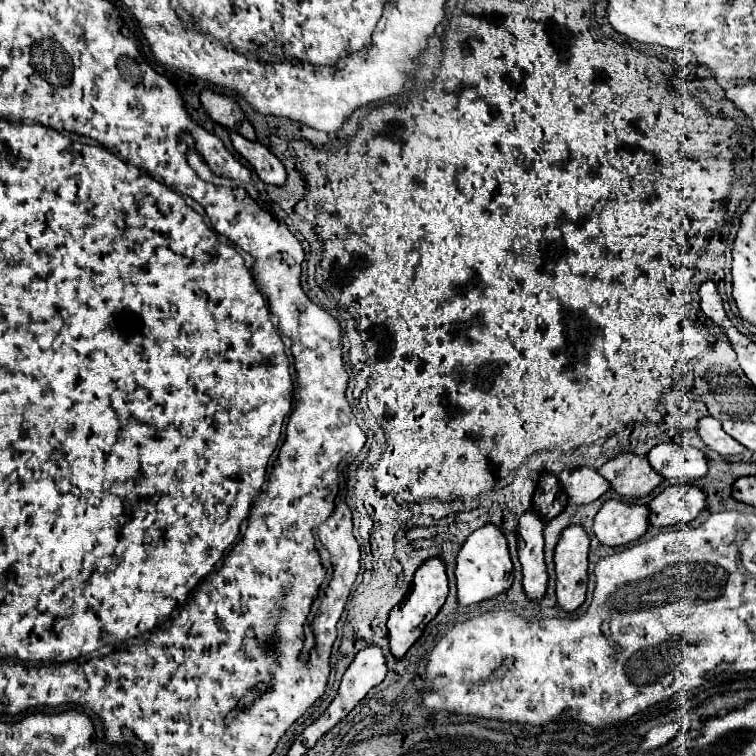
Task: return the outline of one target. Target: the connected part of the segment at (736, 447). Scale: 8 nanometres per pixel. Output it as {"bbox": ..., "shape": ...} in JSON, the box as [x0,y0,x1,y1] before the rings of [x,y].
{"bbox":[697,418,745,454],"shape":[[[701,418],[697,430],[699,430],[701,440],[703,440],[709,448],[713,448],[713,450],[717,450],[717,452],[721,452],[721,454],[739,454],[739,452],[745,450],[737,440],[733,440],[733,438],[723,430],[721,420],[717,420],[717,418]]]}

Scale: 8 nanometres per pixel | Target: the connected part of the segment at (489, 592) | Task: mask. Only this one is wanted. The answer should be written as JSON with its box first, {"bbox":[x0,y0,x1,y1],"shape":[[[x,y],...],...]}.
{"bbox":[455,524,513,606],"shape":[[[485,524],[481,528],[477,528],[467,538],[467,542],[463,544],[463,548],[459,550],[459,556],[457,556],[455,576],[457,576],[459,604],[463,604],[463,606],[477,604],[477,602],[483,602],[487,598],[493,598],[493,596],[505,592],[513,582],[511,568],[513,568],[513,564],[509,558],[507,540],[505,540],[501,528],[497,528],[495,524]]]}

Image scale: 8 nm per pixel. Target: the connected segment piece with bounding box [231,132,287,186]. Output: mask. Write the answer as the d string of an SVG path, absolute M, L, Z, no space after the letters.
M231 132L231 142L233 142L233 148L255 168L257 176L265 184L275 184L275 186L285 184L285 178L287 178L285 166L269 148L265 148L259 142L251 142L237 132Z

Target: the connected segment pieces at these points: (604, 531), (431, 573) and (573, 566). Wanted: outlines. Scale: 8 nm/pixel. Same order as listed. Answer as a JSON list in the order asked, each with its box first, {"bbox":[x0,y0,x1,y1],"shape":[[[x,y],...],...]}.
[{"bbox":[593,500,649,546],"shape":[[[607,500],[595,516],[593,532],[605,546],[623,546],[635,542],[649,528],[649,506]]]},{"bbox":[387,556,447,658],"shape":[[[433,556],[421,564],[421,568],[415,572],[409,594],[389,614],[387,628],[389,628],[389,638],[391,638],[391,652],[395,654],[395,658],[401,658],[415,644],[415,640],[423,634],[423,628],[427,626],[427,622],[431,622],[441,610],[445,598],[447,598],[445,562],[439,556]]]},{"bbox":[555,524,589,612],"shape":[[[571,524],[561,532],[555,548],[555,572],[557,572],[557,604],[573,612],[585,600],[587,592],[587,554],[589,534],[585,528]]]}]

